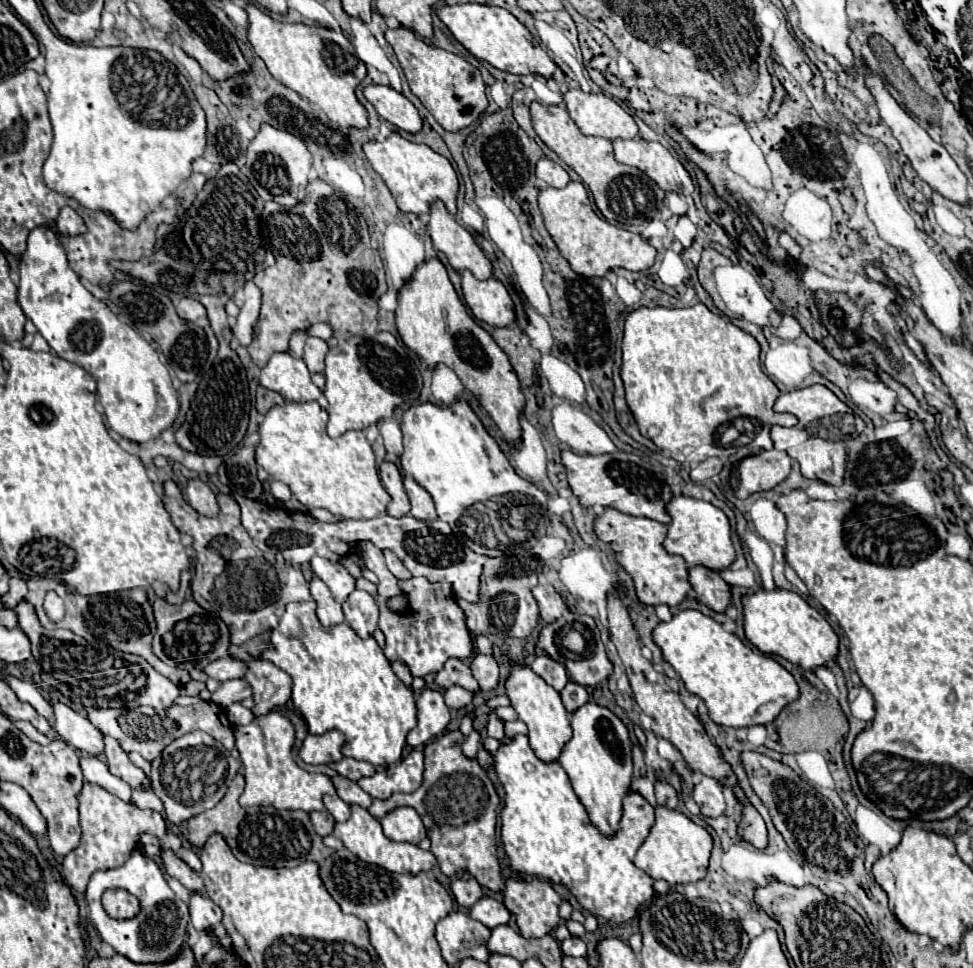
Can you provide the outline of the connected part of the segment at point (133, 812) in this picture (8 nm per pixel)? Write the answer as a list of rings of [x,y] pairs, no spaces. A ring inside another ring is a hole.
[[[86,785],[80,791],[80,825],[82,825],[82,845],[66,855],[62,863],[62,877],[74,891],[84,891],[92,873],[108,871],[122,867],[132,851],[138,845],[142,833],[162,837],[166,833],[166,823],[160,813],[150,813],[142,809],[134,809],[130,803],[106,793],[106,789],[98,789],[96,785]]]

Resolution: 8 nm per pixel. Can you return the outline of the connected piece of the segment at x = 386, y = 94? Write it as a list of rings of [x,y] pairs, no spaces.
[[[368,85],[364,87],[364,97],[374,105],[378,115],[402,131],[418,133],[422,129],[422,119],[418,109],[402,93],[390,85]]]

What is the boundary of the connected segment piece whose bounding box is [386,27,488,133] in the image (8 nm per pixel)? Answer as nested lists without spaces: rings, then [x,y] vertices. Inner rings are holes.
[[[398,27],[386,31],[386,41],[396,53],[396,59],[408,79],[412,93],[422,101],[422,105],[434,115],[438,125],[446,131],[460,131],[474,123],[488,107],[488,99],[484,93],[484,81],[480,71],[470,65],[466,59],[448,53],[440,47],[428,45],[418,39],[410,29]]]

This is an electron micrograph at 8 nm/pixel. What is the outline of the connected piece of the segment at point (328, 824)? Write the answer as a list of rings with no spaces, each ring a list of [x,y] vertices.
[[[322,809],[322,811],[310,811],[308,815],[310,815],[310,821],[312,821],[314,831],[316,831],[318,835],[324,837],[324,835],[330,835],[330,833],[332,833],[334,817],[330,817],[330,813],[328,813],[326,809]]]

